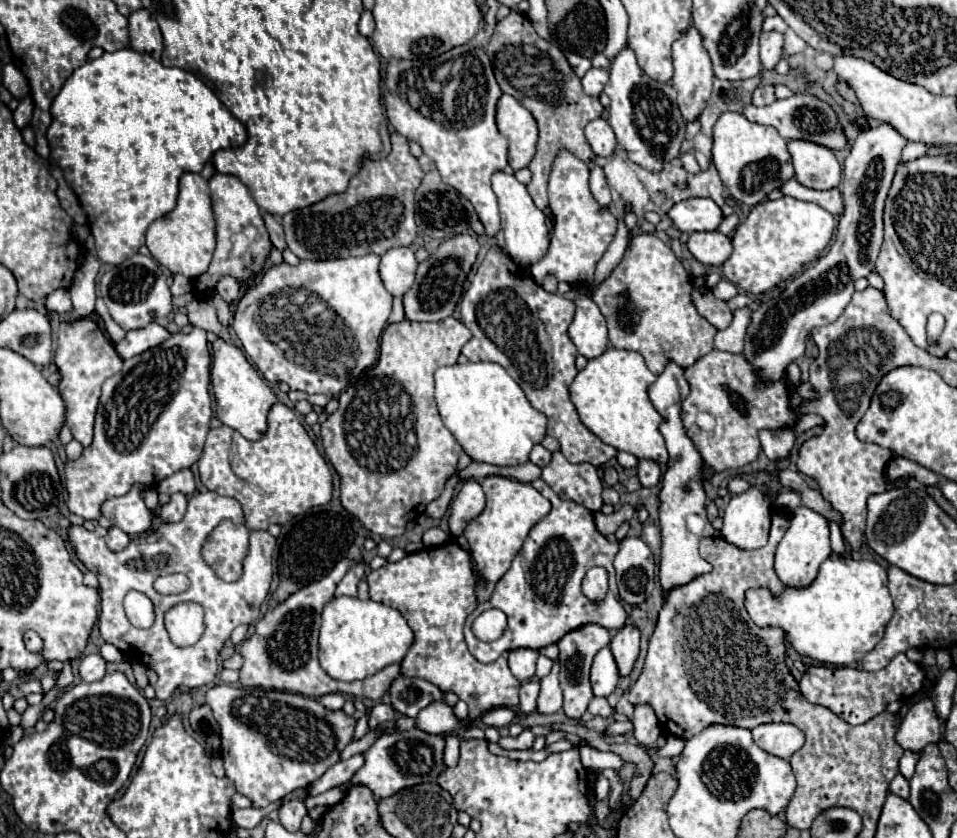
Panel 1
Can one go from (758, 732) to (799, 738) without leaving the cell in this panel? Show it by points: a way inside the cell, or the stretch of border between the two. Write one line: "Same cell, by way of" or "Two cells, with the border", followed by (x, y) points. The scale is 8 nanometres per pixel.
Same cell, by way of (759, 731)

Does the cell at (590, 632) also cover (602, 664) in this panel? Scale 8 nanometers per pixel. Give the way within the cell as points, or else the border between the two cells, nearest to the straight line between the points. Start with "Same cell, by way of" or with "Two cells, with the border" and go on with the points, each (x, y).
Two cells, with the border (594, 696), (592, 685), (590, 682), (590, 670), (593, 664), (593, 659), (595, 658), (595, 655), (603, 647), (609, 646)

